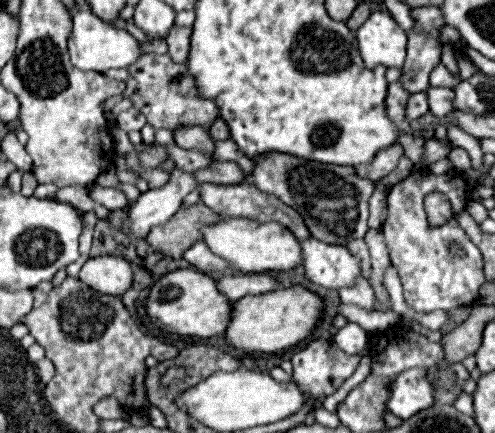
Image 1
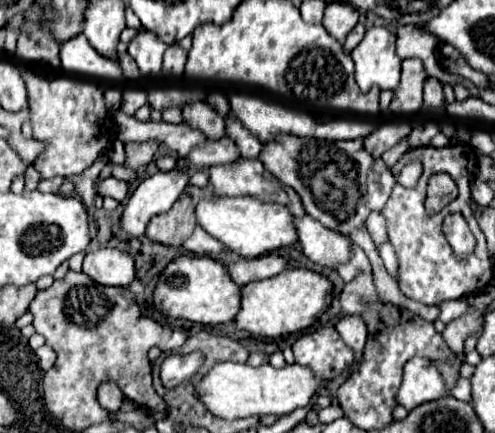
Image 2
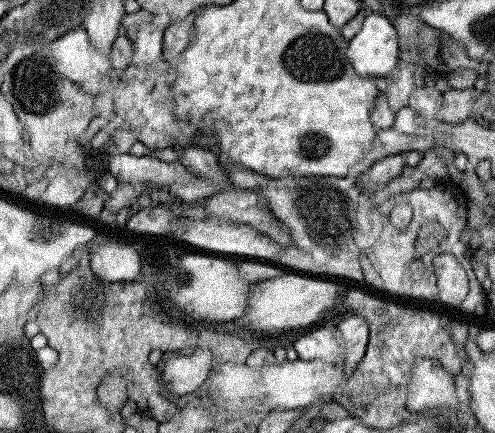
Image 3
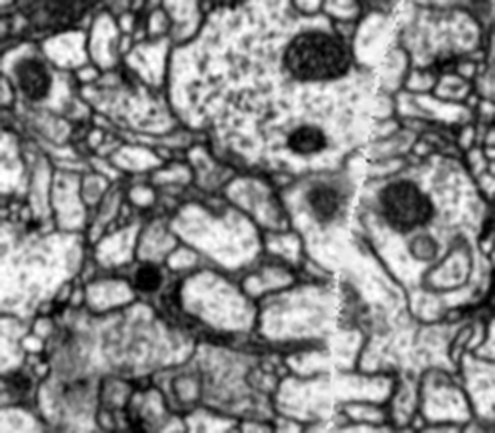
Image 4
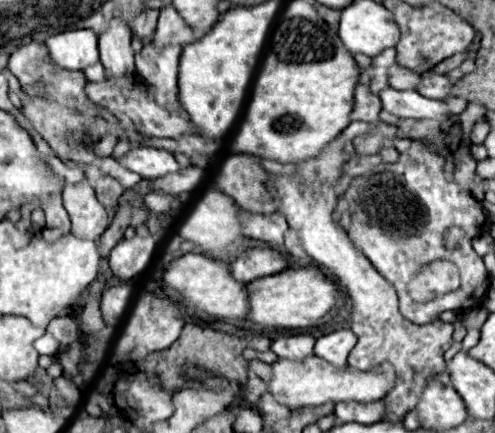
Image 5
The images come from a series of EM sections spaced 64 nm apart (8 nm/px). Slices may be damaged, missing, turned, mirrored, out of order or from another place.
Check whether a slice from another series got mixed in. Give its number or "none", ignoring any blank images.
none

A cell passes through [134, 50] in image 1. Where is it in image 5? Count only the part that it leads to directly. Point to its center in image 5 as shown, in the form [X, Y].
[75, 49]

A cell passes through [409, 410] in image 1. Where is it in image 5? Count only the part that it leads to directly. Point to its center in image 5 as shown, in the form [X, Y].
[441, 408]

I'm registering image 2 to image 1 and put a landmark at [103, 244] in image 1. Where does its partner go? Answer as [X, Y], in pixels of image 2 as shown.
[104, 234]

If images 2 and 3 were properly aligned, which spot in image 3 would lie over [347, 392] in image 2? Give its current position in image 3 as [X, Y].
[350, 390]

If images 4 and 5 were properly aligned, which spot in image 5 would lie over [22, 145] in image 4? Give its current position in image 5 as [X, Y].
[33, 145]

